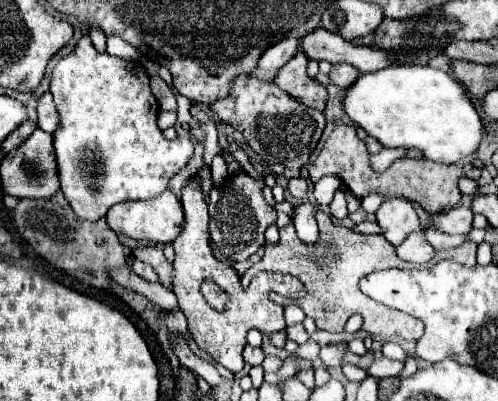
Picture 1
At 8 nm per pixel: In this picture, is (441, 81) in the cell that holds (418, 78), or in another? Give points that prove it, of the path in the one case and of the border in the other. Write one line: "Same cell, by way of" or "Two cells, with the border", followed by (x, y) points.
Same cell, by way of (429, 77)

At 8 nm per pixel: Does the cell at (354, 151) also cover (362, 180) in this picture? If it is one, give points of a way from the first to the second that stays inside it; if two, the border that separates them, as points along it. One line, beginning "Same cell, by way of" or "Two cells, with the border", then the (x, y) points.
Same cell, by way of (357, 167)

